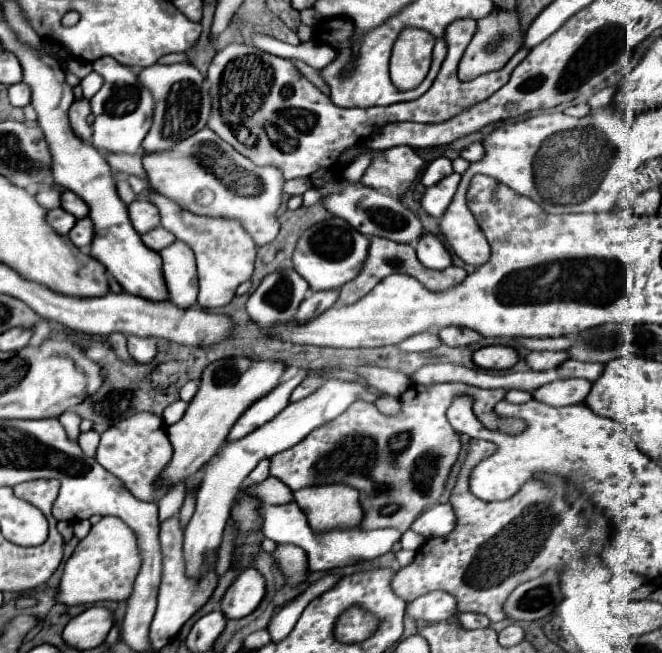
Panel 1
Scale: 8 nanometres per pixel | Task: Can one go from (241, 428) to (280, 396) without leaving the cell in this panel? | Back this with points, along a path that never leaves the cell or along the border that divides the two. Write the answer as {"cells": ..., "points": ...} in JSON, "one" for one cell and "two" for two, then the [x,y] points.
{"cells":"one","points":[[247,425]]}

